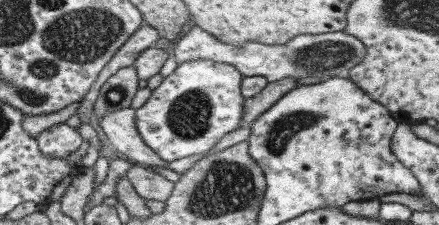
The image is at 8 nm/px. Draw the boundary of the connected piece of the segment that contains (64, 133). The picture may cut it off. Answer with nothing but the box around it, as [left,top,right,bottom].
[35,122,81,158]

